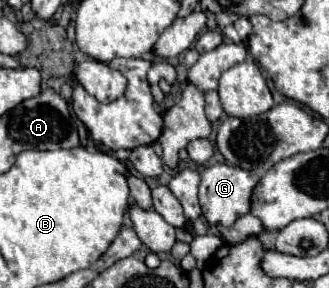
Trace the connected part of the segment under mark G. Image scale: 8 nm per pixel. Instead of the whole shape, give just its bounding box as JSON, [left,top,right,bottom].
[200,163,260,227]

